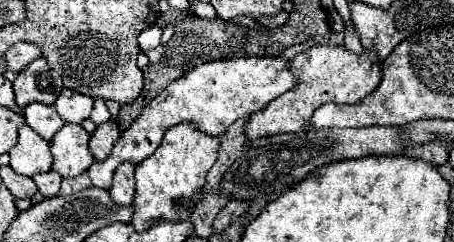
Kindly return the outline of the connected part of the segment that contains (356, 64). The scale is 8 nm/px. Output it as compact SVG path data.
M316 45L304 53L298 53L290 59L288 69L296 77L296 87L280 95L278 99L270 101L264 109L252 113L246 121L244 133L248 139L272 137L280 133L298 133L310 127L312 113L332 101L332 103L360 103L382 81L380 61L374 51L364 51L360 57L346 51L344 47L330 47L330 45Z

